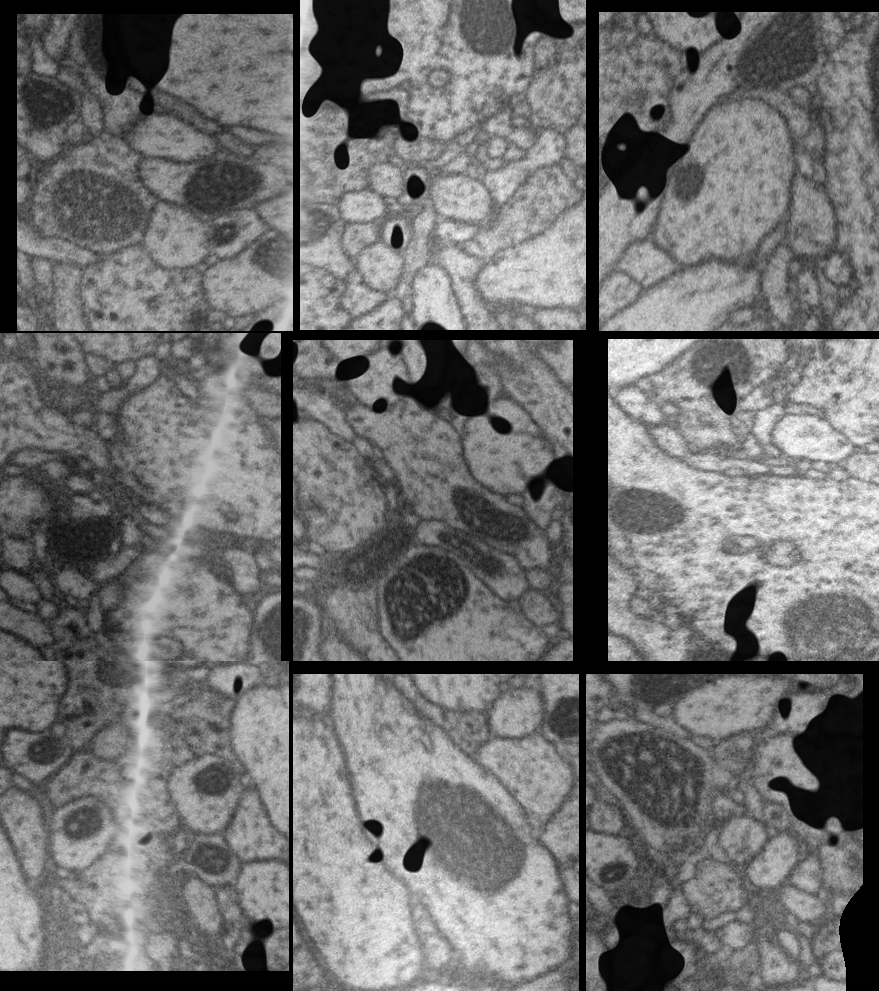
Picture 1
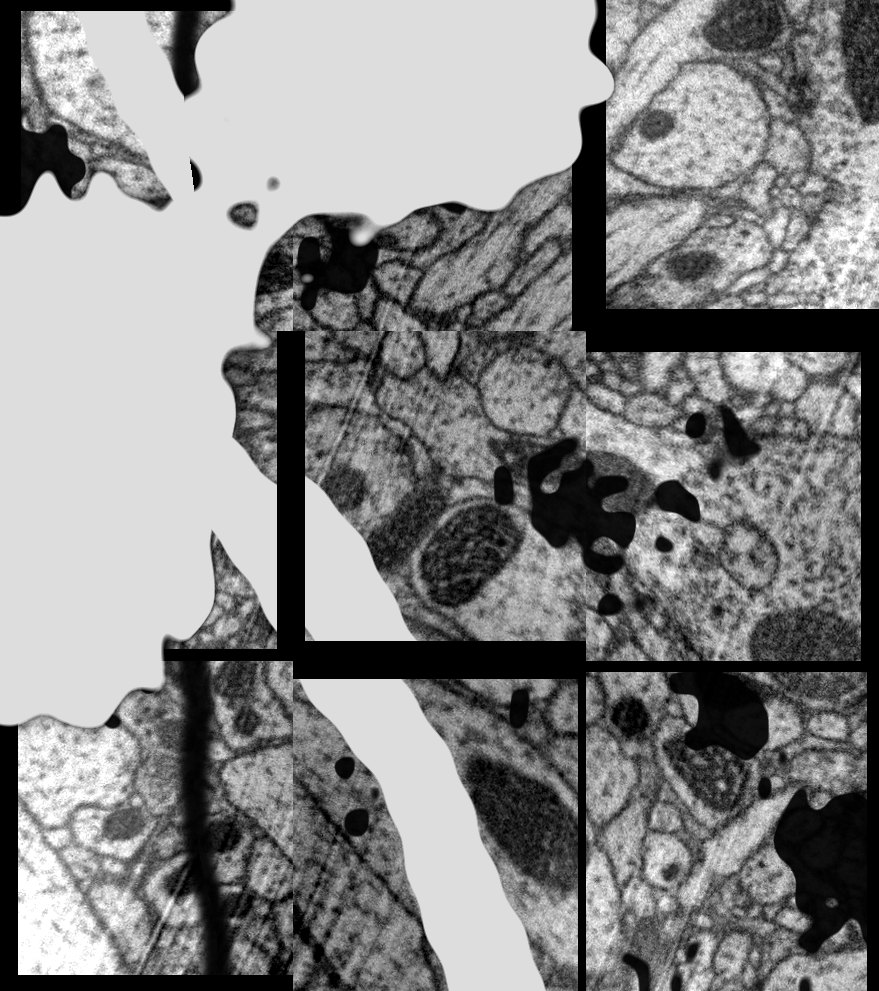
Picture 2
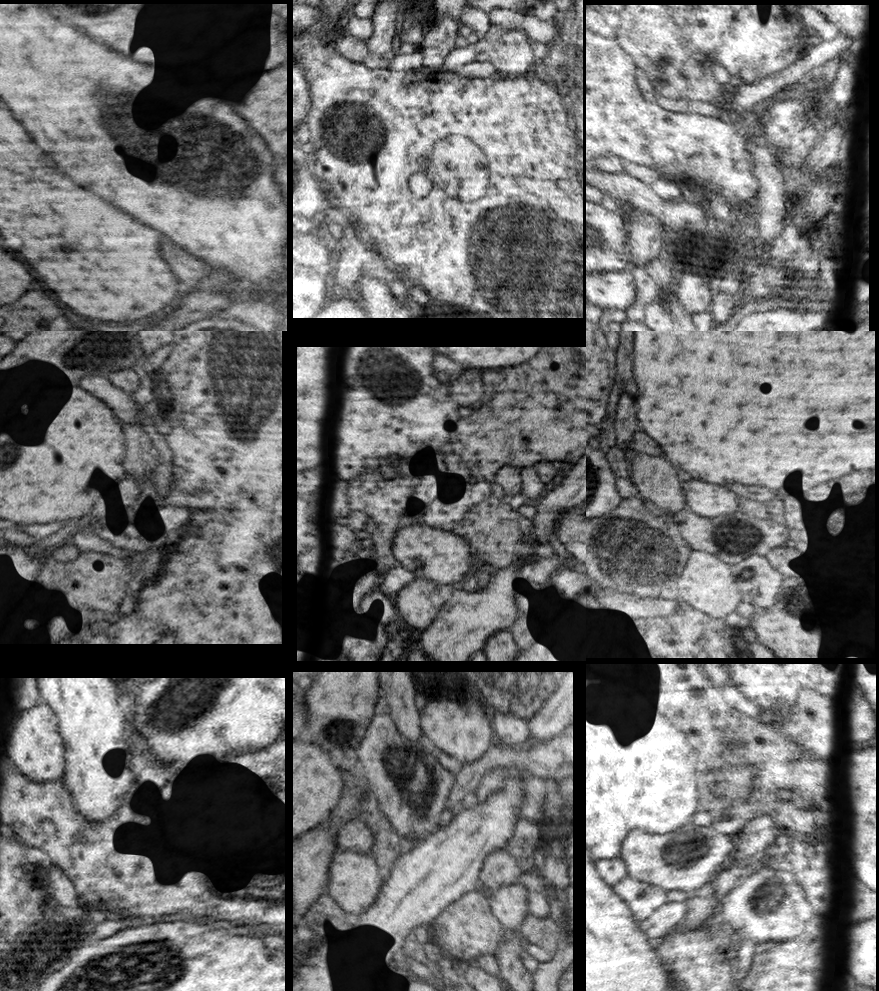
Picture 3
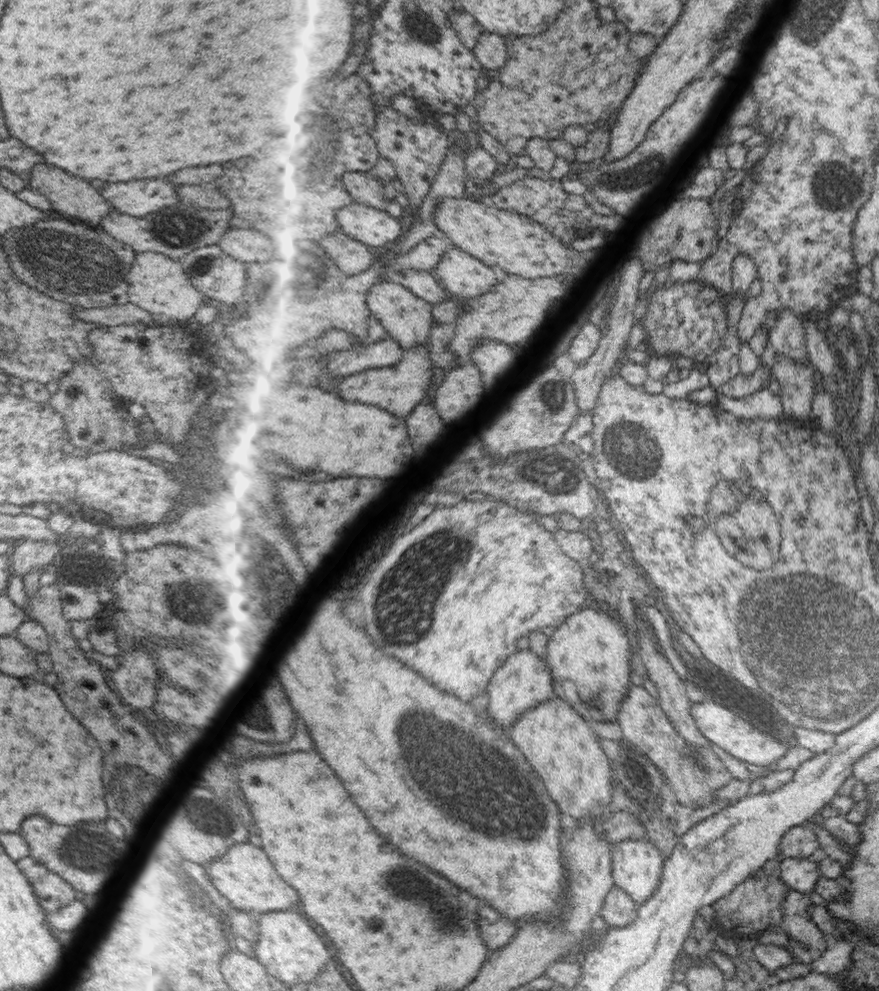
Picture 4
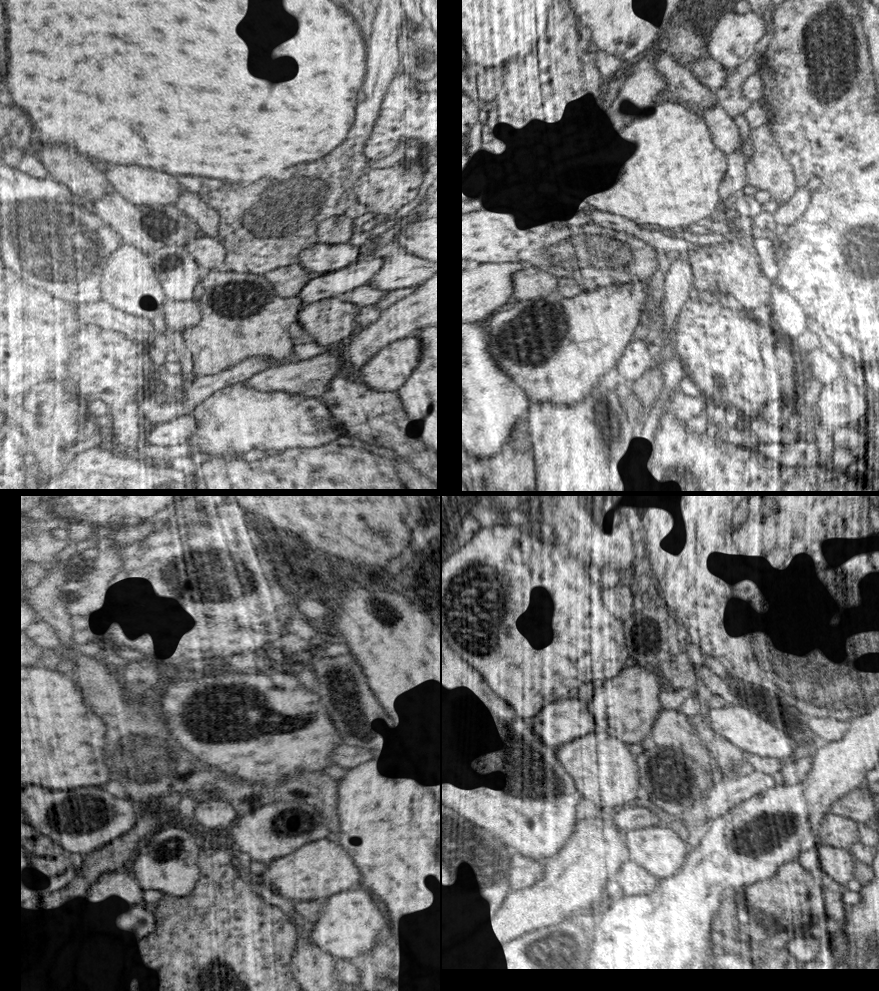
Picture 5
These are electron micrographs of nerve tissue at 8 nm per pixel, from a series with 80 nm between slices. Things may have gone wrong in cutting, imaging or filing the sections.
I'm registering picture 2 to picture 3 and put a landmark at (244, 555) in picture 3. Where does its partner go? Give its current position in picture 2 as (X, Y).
(867, 221)

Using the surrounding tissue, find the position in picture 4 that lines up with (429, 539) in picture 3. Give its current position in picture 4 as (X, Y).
(466, 212)

